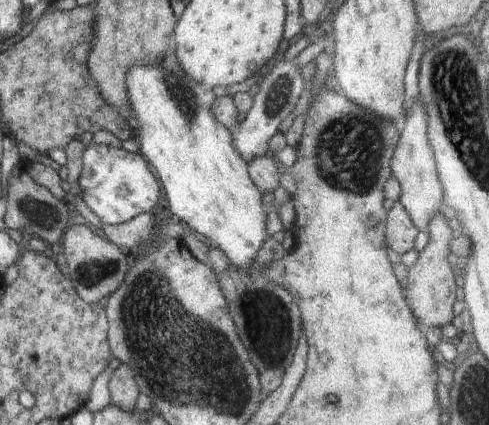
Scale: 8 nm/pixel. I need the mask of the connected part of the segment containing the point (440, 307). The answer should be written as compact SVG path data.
M442 211L434 215L428 226L429 242L427 246L419 252L415 265L407 269L409 274L408 283L403 289L405 299L410 305L412 313L418 319L418 323L423 330L429 327L442 327L450 324L455 317L453 313L454 303L456 302L456 289L460 283L460 273L451 268L448 262L449 245L455 233L448 225L448 219L442 215Z

